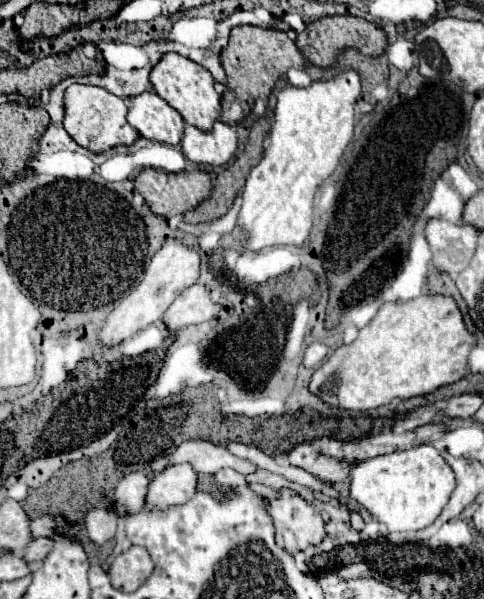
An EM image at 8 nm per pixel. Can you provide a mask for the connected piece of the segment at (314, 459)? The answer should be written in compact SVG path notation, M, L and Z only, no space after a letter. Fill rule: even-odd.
M310 443L296 445L288 453L288 461L328 483L346 481L350 477L352 467L358 463L358 461L350 463L350 461L340 461L336 457L328 457L328 455L320 453L320 449L316 449L316 445L310 445Z

